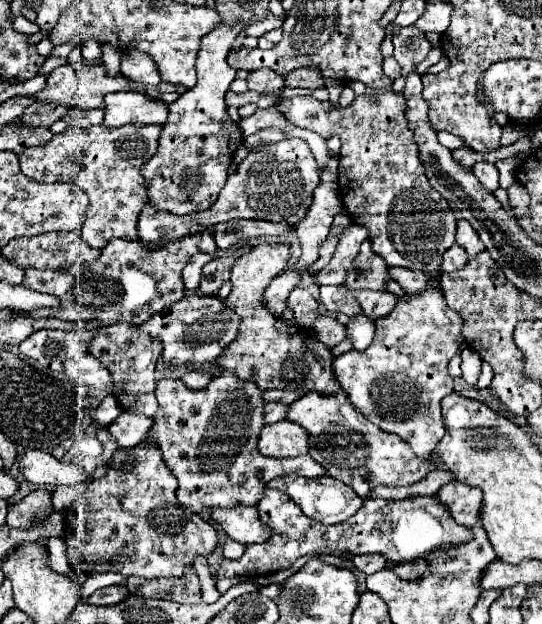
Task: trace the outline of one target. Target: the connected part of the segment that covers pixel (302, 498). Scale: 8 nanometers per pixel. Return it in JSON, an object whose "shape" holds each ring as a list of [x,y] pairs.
{"shape":[[[286,474],[286,476],[270,480],[266,484],[266,488],[278,488],[278,490],[286,492],[302,508],[302,512],[308,518],[322,522],[322,524],[338,524],[342,520],[348,520],[362,506],[362,500],[356,496],[356,492],[352,492],[352,488],[348,488],[346,484],[340,484],[340,480],[336,480],[332,476],[306,478],[306,476],[298,476],[298,474]]]}

